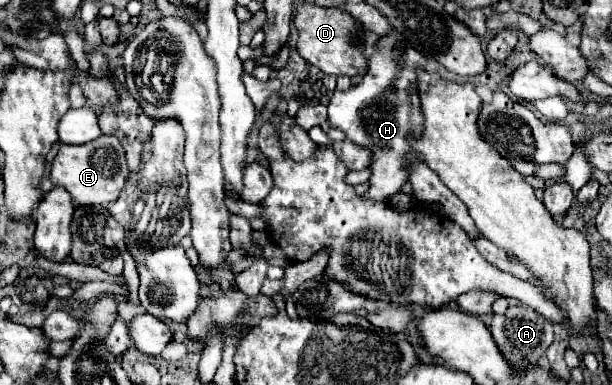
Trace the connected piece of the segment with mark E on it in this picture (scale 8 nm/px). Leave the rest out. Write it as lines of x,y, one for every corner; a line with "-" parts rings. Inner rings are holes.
100,136
80,146
60,144
60,150
52,162
52,172
50,172
52,184
66,188
72,194
74,202
80,206
116,202
128,176
130,176
130,168
126,162
126,154
116,136

